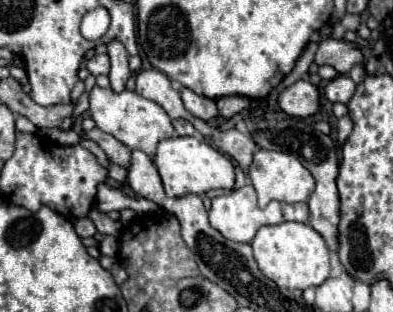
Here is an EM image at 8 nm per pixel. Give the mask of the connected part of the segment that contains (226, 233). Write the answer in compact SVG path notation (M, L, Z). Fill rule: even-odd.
M246 184L228 196L218 196L212 200L210 226L232 242L252 242L260 226L280 222L282 204L274 200L266 208L258 208L252 184Z

